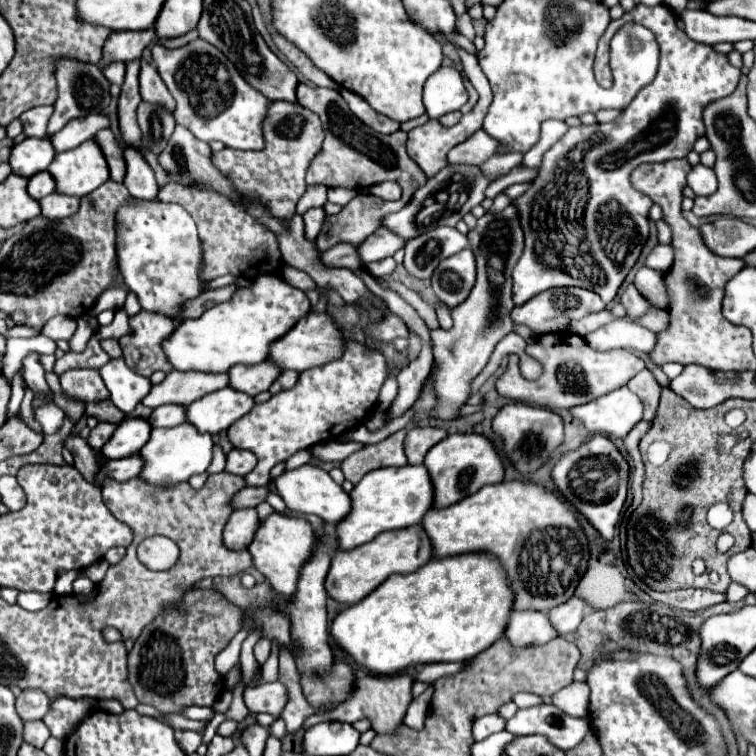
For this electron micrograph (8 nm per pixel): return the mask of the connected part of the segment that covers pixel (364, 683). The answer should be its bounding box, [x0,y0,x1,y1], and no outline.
[303,671,413,733]

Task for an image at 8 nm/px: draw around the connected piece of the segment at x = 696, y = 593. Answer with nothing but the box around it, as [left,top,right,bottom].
[637,581,725,611]

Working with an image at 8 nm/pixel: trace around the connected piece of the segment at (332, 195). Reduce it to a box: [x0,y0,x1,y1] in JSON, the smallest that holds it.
[329,189,355,207]

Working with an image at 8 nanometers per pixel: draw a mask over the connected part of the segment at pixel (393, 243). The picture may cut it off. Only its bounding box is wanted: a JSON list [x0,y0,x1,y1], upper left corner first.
[357,227,405,265]

